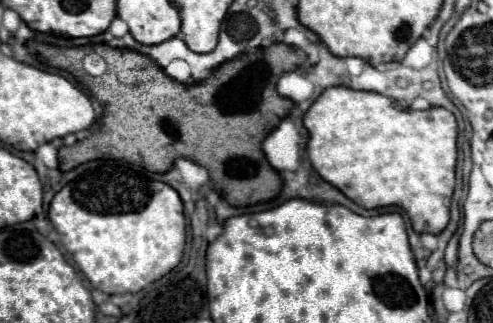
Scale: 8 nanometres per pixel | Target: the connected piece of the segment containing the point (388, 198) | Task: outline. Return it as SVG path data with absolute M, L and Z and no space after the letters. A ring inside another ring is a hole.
M328 87L318 101L304 115L304 127L310 131L306 145L308 157L314 169L324 181L338 187L346 197L364 209L376 207L402 207L416 233L438 235L450 219L450 201L454 191L454 169L456 169L456 117L442 107L428 111L402 109L396 101L370 91L354 91L348 87Z

